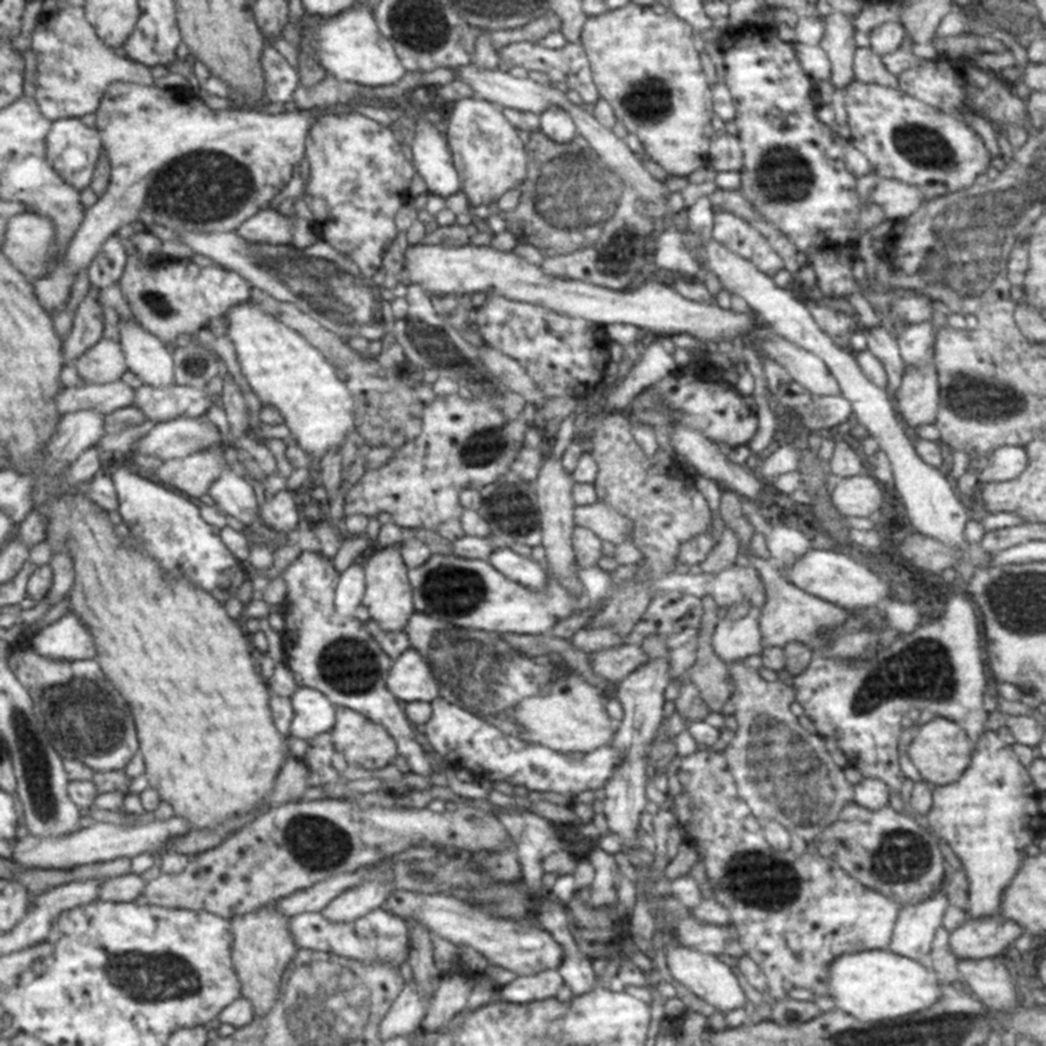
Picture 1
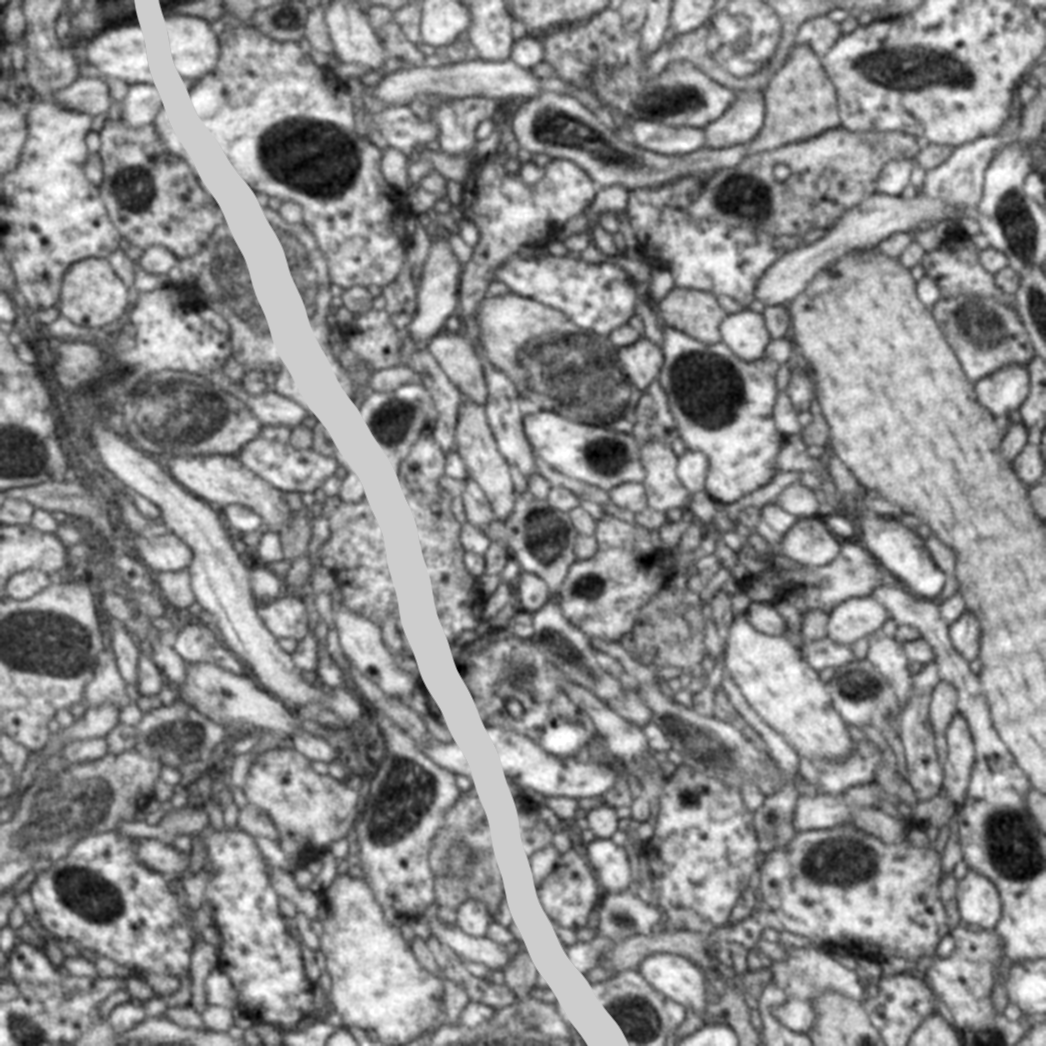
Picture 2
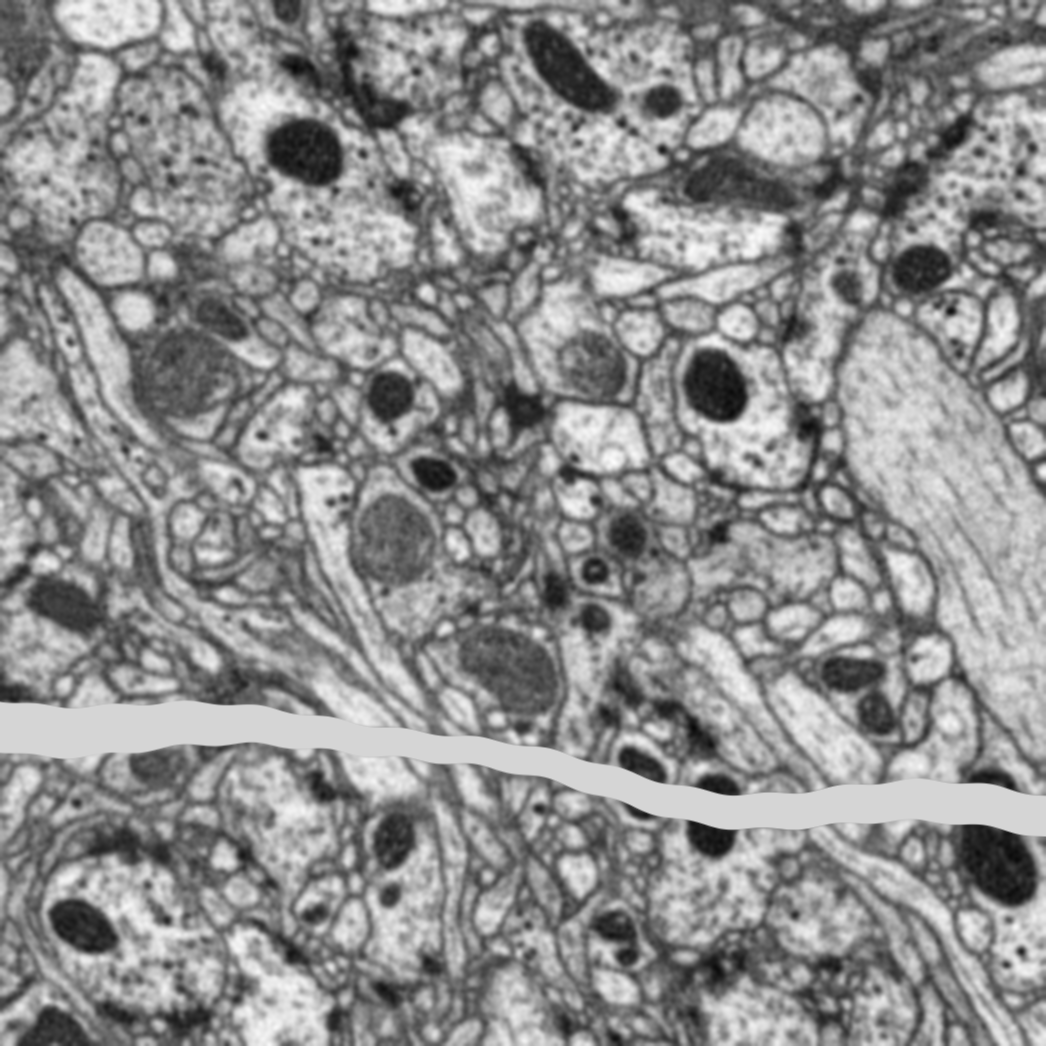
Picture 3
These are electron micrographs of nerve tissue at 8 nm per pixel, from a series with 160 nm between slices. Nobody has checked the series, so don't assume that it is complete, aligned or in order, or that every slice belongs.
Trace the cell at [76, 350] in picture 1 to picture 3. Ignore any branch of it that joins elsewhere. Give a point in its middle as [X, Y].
[951, 742]

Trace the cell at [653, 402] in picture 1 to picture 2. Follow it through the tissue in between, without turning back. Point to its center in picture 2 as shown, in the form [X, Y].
[288, 619]

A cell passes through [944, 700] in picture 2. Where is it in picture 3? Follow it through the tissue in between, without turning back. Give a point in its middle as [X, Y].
[913, 721]

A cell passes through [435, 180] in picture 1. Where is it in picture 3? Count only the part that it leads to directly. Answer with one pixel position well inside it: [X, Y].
[577, 871]

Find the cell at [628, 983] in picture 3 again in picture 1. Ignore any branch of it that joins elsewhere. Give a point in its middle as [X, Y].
[350, 47]

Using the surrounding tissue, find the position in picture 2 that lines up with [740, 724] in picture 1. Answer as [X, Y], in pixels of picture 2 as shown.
[326, 310]

